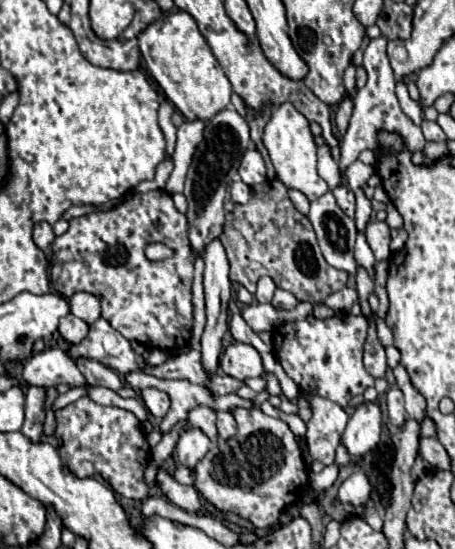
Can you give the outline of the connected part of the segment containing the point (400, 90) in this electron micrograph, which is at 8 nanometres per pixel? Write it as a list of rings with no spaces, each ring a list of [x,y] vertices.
[[[397,81],[397,99],[399,99],[401,109],[405,111],[405,115],[407,115],[407,117],[409,117],[409,119],[411,119],[415,125],[421,125],[421,121],[423,121],[421,105],[409,97],[405,81]]]

